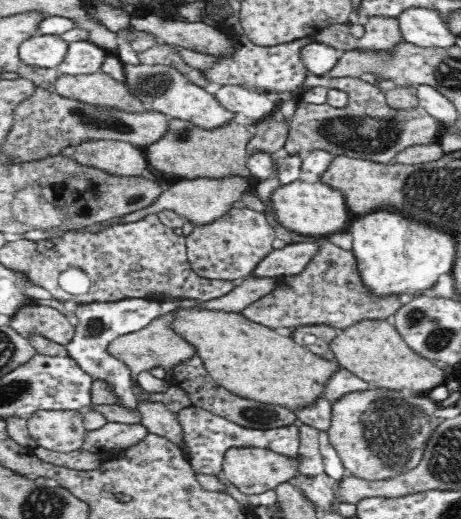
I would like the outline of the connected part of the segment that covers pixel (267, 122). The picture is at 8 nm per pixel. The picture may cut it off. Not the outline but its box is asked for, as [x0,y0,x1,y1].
[246,110,290,155]

